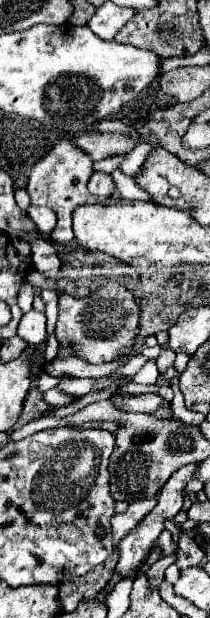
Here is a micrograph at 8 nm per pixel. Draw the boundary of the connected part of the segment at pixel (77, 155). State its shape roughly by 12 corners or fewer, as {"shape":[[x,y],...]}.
{"shape":[[69,138],[33,166],[27,192],[32,205],[57,212],[49,234],[73,240],[79,204],[107,198],[89,194],[93,162]]}

